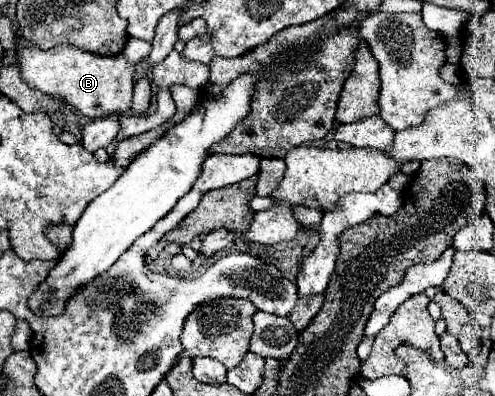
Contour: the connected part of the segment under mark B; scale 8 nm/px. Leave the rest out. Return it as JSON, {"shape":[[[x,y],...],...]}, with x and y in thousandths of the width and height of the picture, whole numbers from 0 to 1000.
{"shape":[[[127,111],[103,126],[83,126],[79,116],[59,116],[51,126],[34,121],[34,146],[42,167],[42,192],[55,212],[79,222],[83,232],[135,247],[139,263],[152,268],[168,293],[240,293],[265,268],[273,162],[265,162],[248,131],[240,141],[200,141],[156,116]]]}

